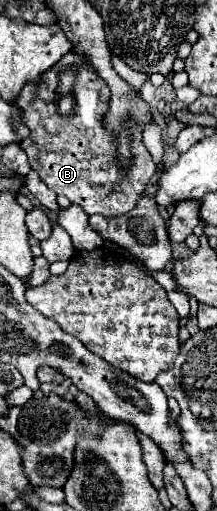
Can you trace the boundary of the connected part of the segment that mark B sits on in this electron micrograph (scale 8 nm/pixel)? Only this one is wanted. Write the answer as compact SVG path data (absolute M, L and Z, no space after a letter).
M66 53L48 73L42 75L42 81L38 85L26 85L16 101L16 105L24 111L22 121L30 127L30 137L20 143L20 147L26 151L30 167L40 175L40 179L52 189L56 195L68 197L72 203L80 205L88 215L104 215L104 217L122 217L122 213L130 213L134 205L138 203L138 195L146 189L150 183L156 165L148 153L148 149L142 145L142 131L134 127L134 143L132 143L132 171L128 175L120 175L116 165L116 143L110 133L102 127L102 117L108 109L110 101L110 89L104 85L104 81L86 65L86 61L76 53Z

